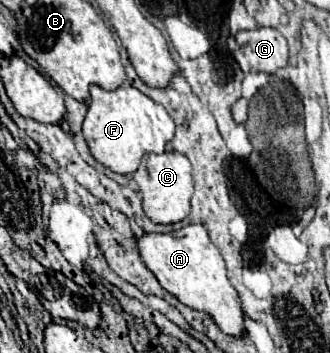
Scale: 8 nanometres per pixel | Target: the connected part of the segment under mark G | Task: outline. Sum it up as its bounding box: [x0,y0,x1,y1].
[233,27,287,73]

